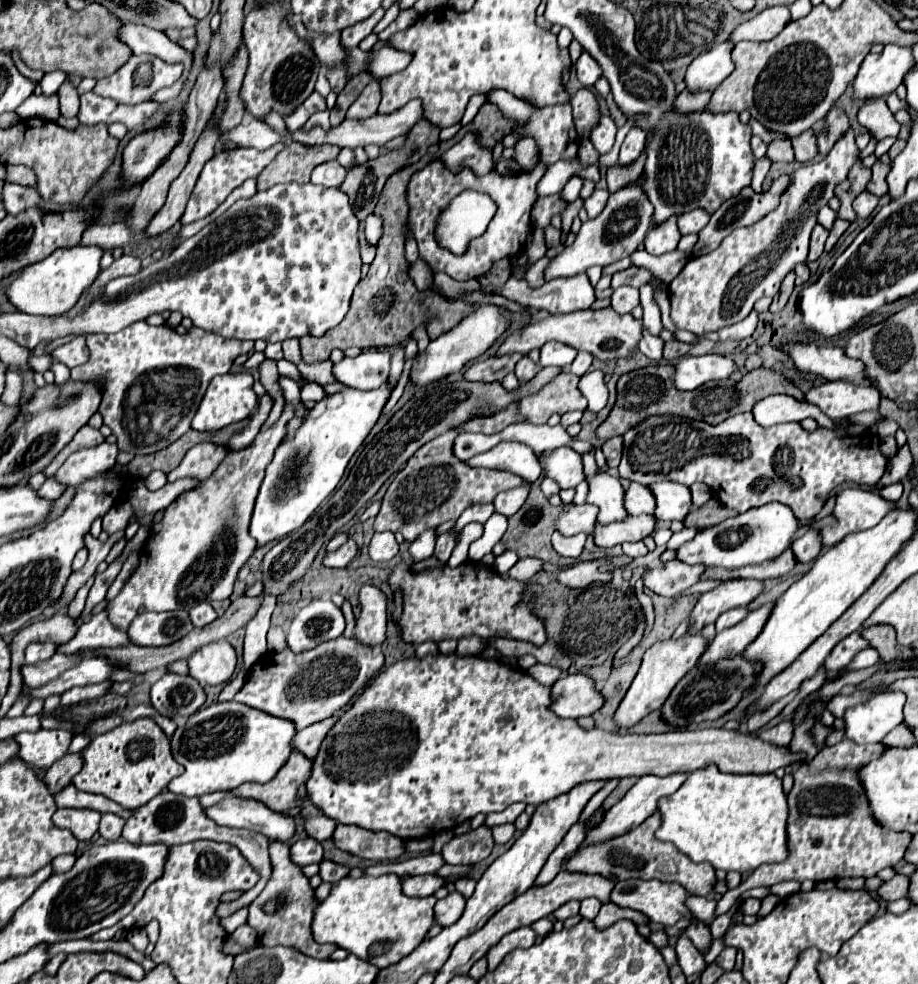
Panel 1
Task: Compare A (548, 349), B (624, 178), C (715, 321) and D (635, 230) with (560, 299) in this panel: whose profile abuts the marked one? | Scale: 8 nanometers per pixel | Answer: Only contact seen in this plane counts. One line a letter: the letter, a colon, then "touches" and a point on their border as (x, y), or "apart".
A: apart
B: apart
C: apart
D: touches (565, 276)

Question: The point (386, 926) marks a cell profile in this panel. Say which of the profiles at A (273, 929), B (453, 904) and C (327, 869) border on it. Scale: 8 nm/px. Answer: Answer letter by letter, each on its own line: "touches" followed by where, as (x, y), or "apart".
A: touches (312, 930)
B: touches (434, 911)
C: touches (340, 880)

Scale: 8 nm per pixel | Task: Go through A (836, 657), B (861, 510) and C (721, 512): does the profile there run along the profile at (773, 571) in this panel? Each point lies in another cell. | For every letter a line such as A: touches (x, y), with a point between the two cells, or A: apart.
A: apart
B: apart
C: apart

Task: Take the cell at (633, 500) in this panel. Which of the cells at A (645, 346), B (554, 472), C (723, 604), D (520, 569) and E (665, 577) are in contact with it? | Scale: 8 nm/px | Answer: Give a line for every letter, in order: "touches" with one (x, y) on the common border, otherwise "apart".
A: apart
B: apart
C: apart
D: apart
E: apart

